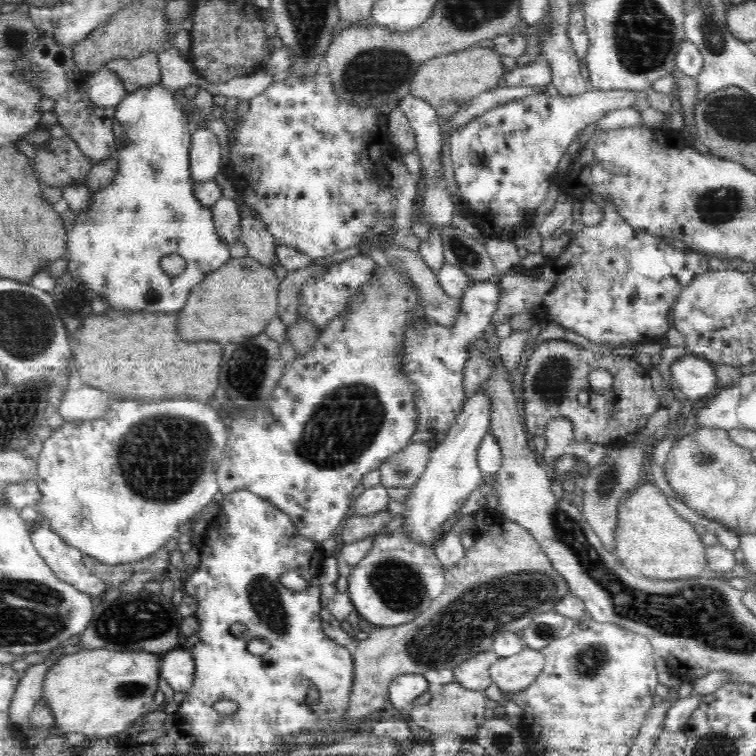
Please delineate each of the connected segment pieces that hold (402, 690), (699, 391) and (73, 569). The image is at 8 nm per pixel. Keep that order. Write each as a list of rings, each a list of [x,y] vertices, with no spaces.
[[[403,673],[398,675],[387,690],[392,705],[400,711],[408,711],[412,702],[423,695],[432,685],[424,675]]]
[[[694,354],[675,360],[670,366],[670,372],[678,388],[692,401],[710,394],[718,386],[710,362]]]
[[[43,521],[41,525],[31,530],[31,541],[38,555],[54,571],[54,574],[76,589],[88,593],[90,596],[102,596],[106,584],[94,573],[87,572],[83,566],[83,553],[64,542]]]

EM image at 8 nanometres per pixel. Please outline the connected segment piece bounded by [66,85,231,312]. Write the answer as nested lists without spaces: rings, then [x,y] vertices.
[[[161,85],[127,93],[115,106],[114,120],[119,146],[118,172],[110,184],[91,194],[88,216],[78,216],[74,230],[67,236],[66,247],[70,248],[66,254],[66,260],[70,260],[67,270],[92,291],[108,298],[116,310],[176,312],[186,304],[194,286],[231,259],[230,246],[215,231],[211,206],[203,206],[195,198],[195,181],[189,173],[190,120],[172,91]]]

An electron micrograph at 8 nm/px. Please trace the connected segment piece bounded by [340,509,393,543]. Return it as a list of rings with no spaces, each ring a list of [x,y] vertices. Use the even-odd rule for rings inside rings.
[[[388,509],[366,516],[354,514],[344,521],[340,538],[344,543],[351,543],[378,535],[392,517]]]

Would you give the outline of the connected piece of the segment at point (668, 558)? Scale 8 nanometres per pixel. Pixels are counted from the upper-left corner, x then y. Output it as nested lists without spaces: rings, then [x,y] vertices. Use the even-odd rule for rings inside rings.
[[[653,482],[640,486],[633,493],[628,494],[626,500],[619,504],[613,546],[617,559],[627,570],[634,568],[634,570],[640,570],[644,576],[656,576],[662,580],[688,578],[708,572],[705,556],[708,547],[700,541],[700,537],[696,533],[694,525],[674,511],[674,508],[668,503],[667,497]]]

